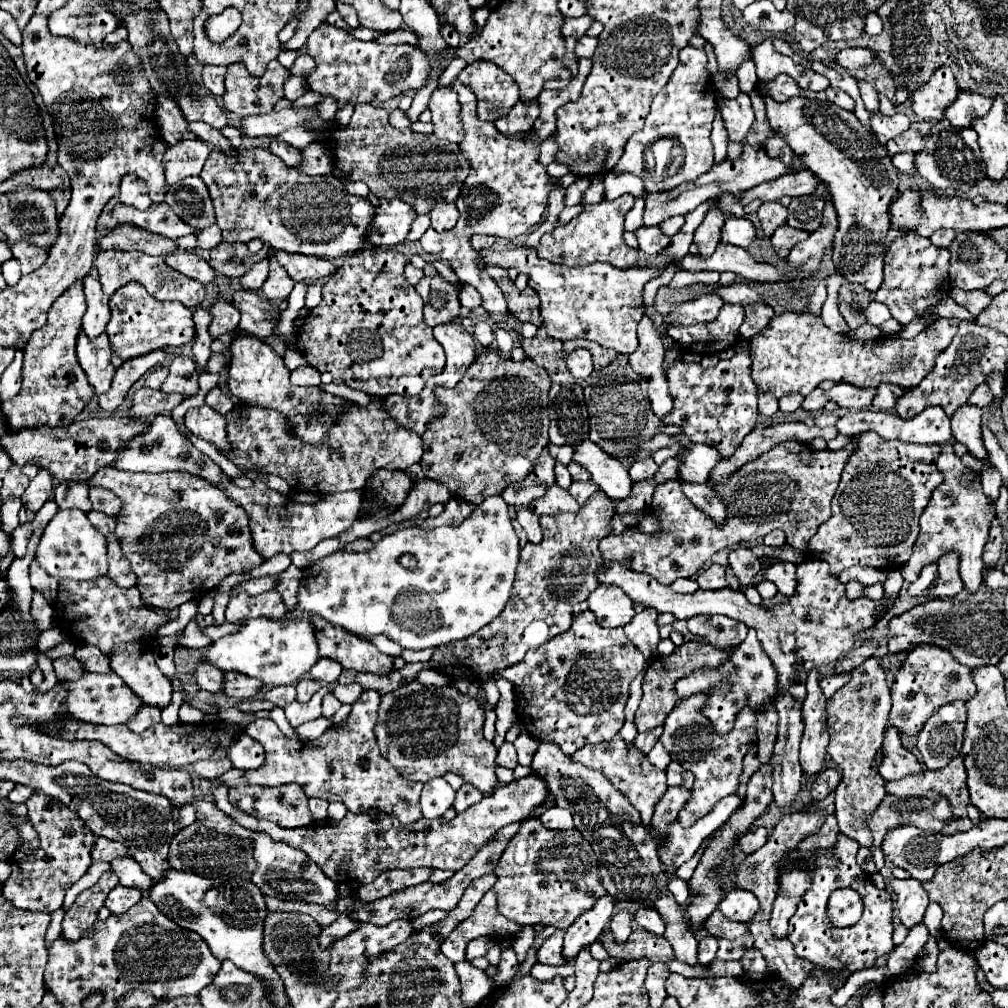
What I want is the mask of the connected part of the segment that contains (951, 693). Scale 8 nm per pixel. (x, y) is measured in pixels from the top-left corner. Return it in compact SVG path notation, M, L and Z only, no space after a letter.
M918 645L912 653L906 655L906 661L898 669L892 685L892 711L888 725L894 725L898 731L914 735L924 725L924 719L932 715L936 707L942 707L950 701L966 701L976 693L976 685L972 681L972 671L960 665L958 659L952 657L948 649L934 645Z

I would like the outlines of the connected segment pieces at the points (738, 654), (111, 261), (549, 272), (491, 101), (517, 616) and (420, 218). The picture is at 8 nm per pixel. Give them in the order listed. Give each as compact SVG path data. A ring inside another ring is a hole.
M750 629L748 637L732 651L728 663L724 663L724 667L718 667L716 671L696 671L696 675L688 675L688 679L678 679L676 681L676 691L680 695L680 701L694 695L694 693L710 693L710 699L704 707L704 715L708 715L708 719L714 723L714 729L724 735L734 727L734 717L742 707L752 707L758 709L760 705L764 705L766 701L774 699L776 693L776 669L772 667L772 661L768 659L768 655L764 655L764 649L760 647L758 639L756 639L756 631ZM722 679L728 679L732 683L732 687L728 691L714 691L710 693L710 689L714 685L718 685Z
M108 249L108 251L98 251L96 257L96 267L98 267L98 277L102 283L102 291L106 295L112 295L116 289L122 285L136 281L146 287L146 291L156 297L158 301L180 301L190 309L196 309L204 297L206 289L202 283L196 283L194 279L188 279L186 275L180 275L180 271L174 271L172 267L166 265L164 257L152 257L142 251L120 251L120 249Z
M512 247L504 251L490 251L480 259L482 265L496 265L504 271L516 269L516 273L528 275L528 285L540 297L540 315L544 319L546 333L558 341L590 339L606 349L630 355L638 347L636 325L644 317L642 311L630 311L630 307L642 305L642 287L656 277L652 269L616 269L608 263L590 263L584 267L560 267L536 257L534 247Z
M488 61L470 63L458 79L476 93L478 117L482 121L496 121L504 117L520 99L514 79Z
M598 491L598 495L594 495L580 509L580 513L540 517L544 537L540 543L526 543L520 549L520 563L510 599L504 611L492 623L488 623L488 627L482 627L476 635L438 647L430 665L406 665L400 671L392 671L392 675L384 677L360 671L342 671L338 683L360 683L364 689L370 687L384 695L396 689L404 679L412 681L420 669L428 667L454 679L478 679L482 673L494 673L498 669L520 663L528 649L536 649L548 639L568 631L574 619L574 605L586 601L586 597L600 585L596 575L604 561L600 557L598 543L608 535L608 523L612 515L612 501L602 491Z
M427 214L418 215L411 225L411 230L406 238L407 241L418 241L424 232L430 227L430 225L431 221Z

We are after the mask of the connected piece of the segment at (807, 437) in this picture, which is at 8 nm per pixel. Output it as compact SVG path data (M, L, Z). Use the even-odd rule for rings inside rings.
M780 423L780 425L770 425L766 429L754 429L750 435L746 435L746 439L742 441L742 445L736 449L736 453L728 459L720 459L720 463L712 469L710 481L718 483L720 479L728 477L730 471L740 469L746 461L752 461L754 457L762 455L766 449L772 449L774 445L788 441L788 439L796 439L796 441L806 441L810 443L814 437L824 437L826 441L838 437L838 429L836 427L812 427L808 429L804 423Z

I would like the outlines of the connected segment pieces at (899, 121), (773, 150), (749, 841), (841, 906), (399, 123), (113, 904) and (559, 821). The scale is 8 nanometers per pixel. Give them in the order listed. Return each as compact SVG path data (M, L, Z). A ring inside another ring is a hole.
M876 113L870 117L870 123L872 123L872 131L878 135L878 139L884 139L884 141L902 135L910 127L910 119L904 113L896 113L892 117L884 117L882 113Z
M772 135L766 141L766 151L768 151L768 155L776 155L776 157L784 159L786 163L788 163L788 159L792 159L792 149L788 147L788 143L784 143L784 137L780 137L780 135Z
M752 827L748 833L744 833L744 835L740 837L738 845L740 845L740 849L742 849L744 853L752 853L752 851L760 849L766 839L768 839L768 831L766 831L764 827Z
M836 889L828 899L828 921L834 927L850 927L852 923L858 923L862 917L862 899L852 889Z
M394 109L394 111L390 113L390 123L392 123L392 127L396 127L396 129L404 129L404 127L410 125L410 121L408 121L408 117L406 117L406 113L404 113L402 109Z
M116 885L108 897L106 897L106 907L112 911L112 913L124 913L128 911L134 903L138 903L142 897L142 891L138 889L130 889L130 887L124 887L124 885Z
M548 807L542 815L540 821L544 827L548 829L574 829L574 821L572 821L572 813L568 809L560 809L560 807Z

